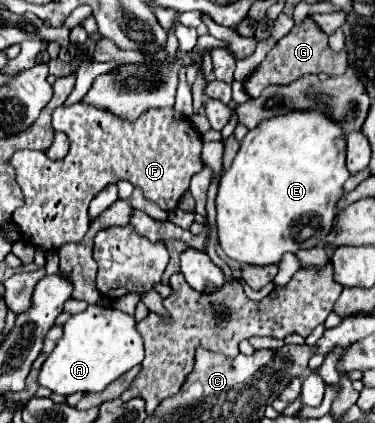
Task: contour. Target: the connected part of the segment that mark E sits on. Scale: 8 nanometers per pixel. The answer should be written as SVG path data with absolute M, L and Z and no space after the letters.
M319 102L309 112L289 112L277 120L267 120L241 142L231 168L221 176L215 200L219 244L231 260L253 266L277 264L285 252L319 246L329 232L343 184L351 174L345 168L345 134L339 124L327 120L323 108L325 104Z

